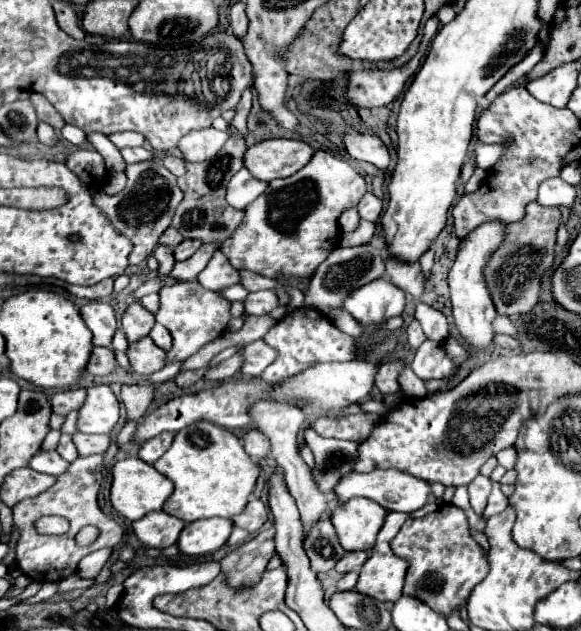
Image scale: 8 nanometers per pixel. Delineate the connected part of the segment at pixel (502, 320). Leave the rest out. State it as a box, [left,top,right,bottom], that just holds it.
[492,315,518,337]

